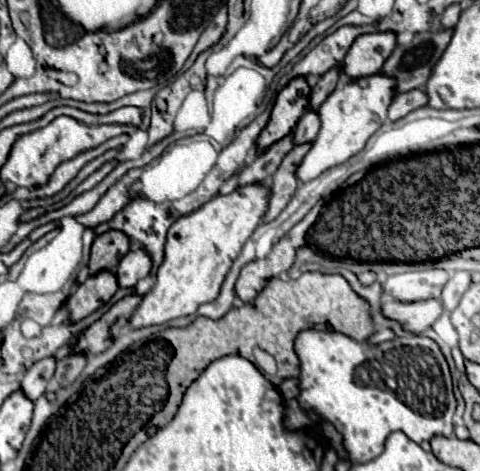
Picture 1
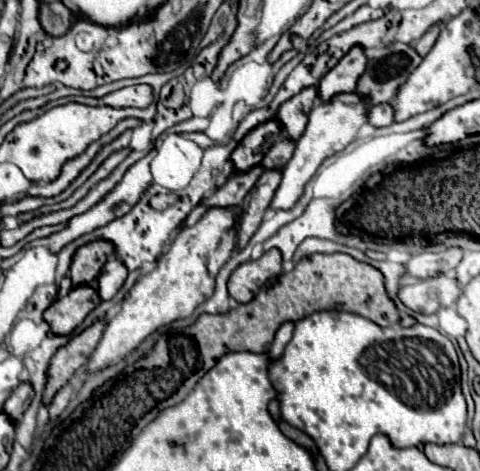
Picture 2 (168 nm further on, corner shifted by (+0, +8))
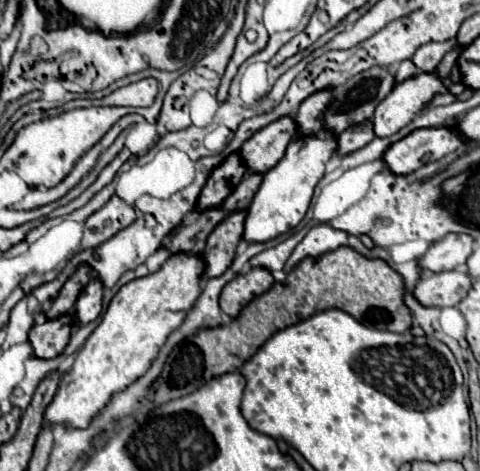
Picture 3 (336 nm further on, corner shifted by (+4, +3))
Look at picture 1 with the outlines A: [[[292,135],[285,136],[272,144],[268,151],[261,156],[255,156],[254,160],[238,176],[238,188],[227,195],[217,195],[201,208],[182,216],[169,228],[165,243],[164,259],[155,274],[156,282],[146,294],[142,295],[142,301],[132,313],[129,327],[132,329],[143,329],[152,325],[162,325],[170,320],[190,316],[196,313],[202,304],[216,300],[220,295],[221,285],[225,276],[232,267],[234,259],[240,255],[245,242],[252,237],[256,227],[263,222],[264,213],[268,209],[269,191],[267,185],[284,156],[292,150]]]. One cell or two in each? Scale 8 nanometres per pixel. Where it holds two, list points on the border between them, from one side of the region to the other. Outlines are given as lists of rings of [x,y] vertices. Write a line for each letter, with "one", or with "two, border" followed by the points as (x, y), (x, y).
A: two, border (265, 186), (248, 184), (238, 187)

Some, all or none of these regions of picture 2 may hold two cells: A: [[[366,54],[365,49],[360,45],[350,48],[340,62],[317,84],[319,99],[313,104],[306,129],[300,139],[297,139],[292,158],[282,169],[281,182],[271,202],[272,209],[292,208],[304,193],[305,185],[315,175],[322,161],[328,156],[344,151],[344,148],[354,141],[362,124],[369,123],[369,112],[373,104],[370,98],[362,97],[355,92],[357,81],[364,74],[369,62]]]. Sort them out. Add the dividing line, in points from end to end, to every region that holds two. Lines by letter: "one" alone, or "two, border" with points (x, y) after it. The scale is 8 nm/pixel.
A: two, border (354, 91), (341, 91), (326, 101), (319, 99)

